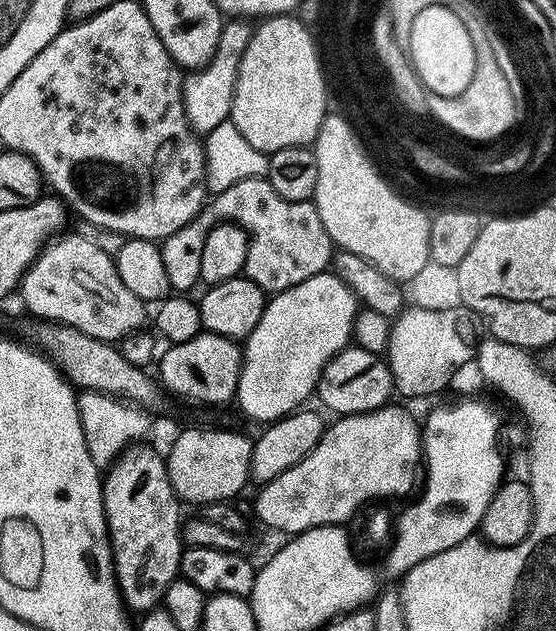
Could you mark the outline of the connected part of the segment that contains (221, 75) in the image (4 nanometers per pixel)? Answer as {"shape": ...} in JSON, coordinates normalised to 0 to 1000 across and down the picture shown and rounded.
{"shape":[[[426,27],[410,32],[397,49],[397,62],[390,68],[390,81],[379,98],[365,105],[363,109],[338,114],[327,124],[329,174],[353,212],[379,211],[383,201],[397,201],[397,195],[414,187],[430,100],[459,48],[460,41],[446,29]]]}

